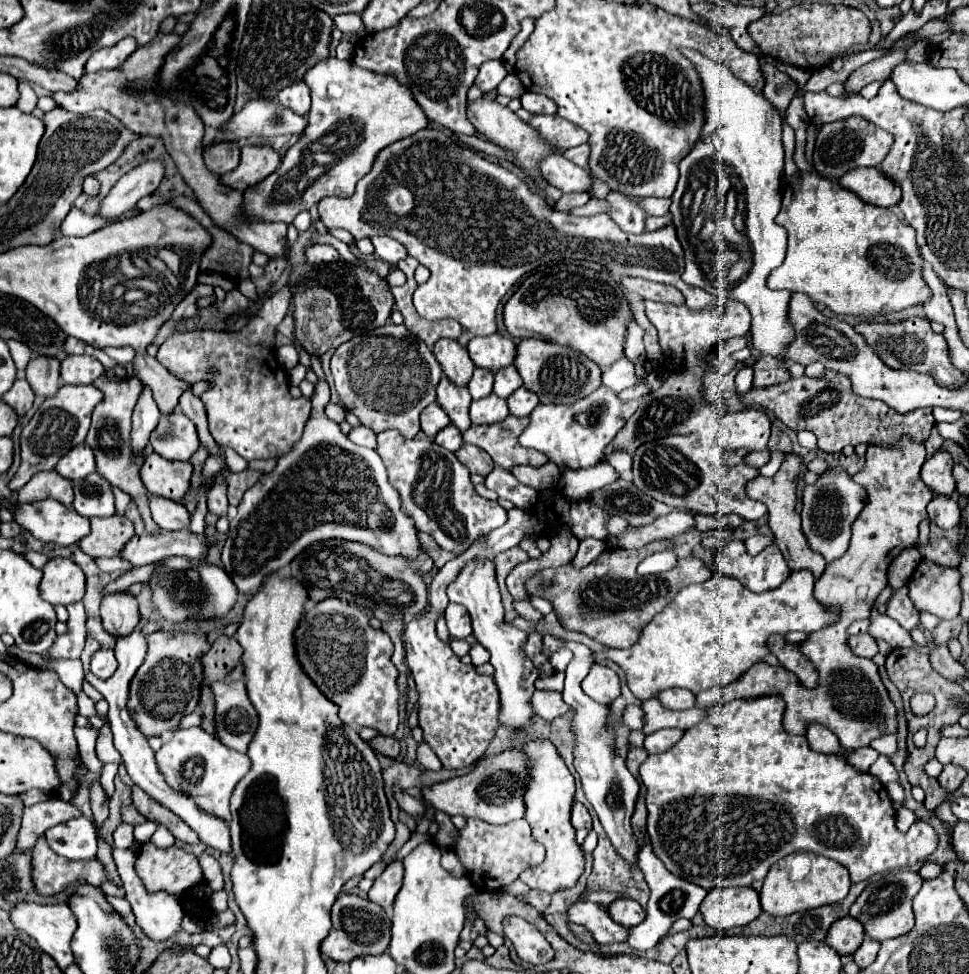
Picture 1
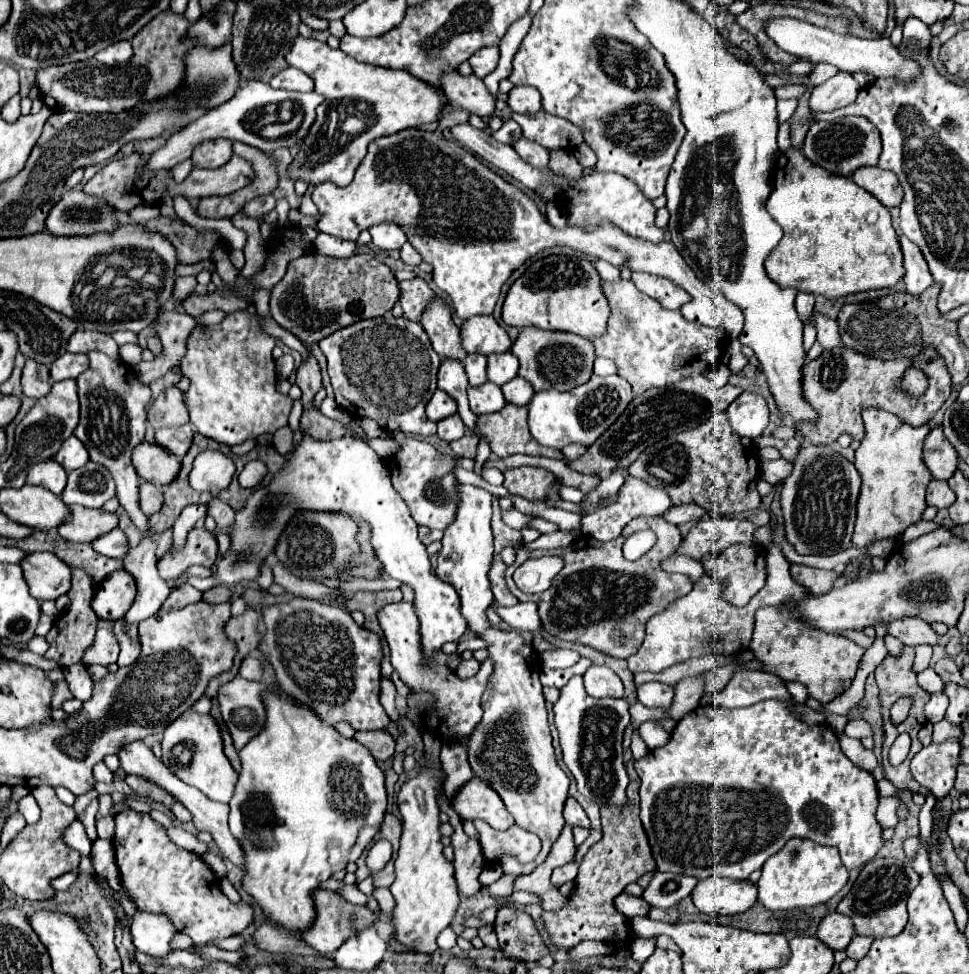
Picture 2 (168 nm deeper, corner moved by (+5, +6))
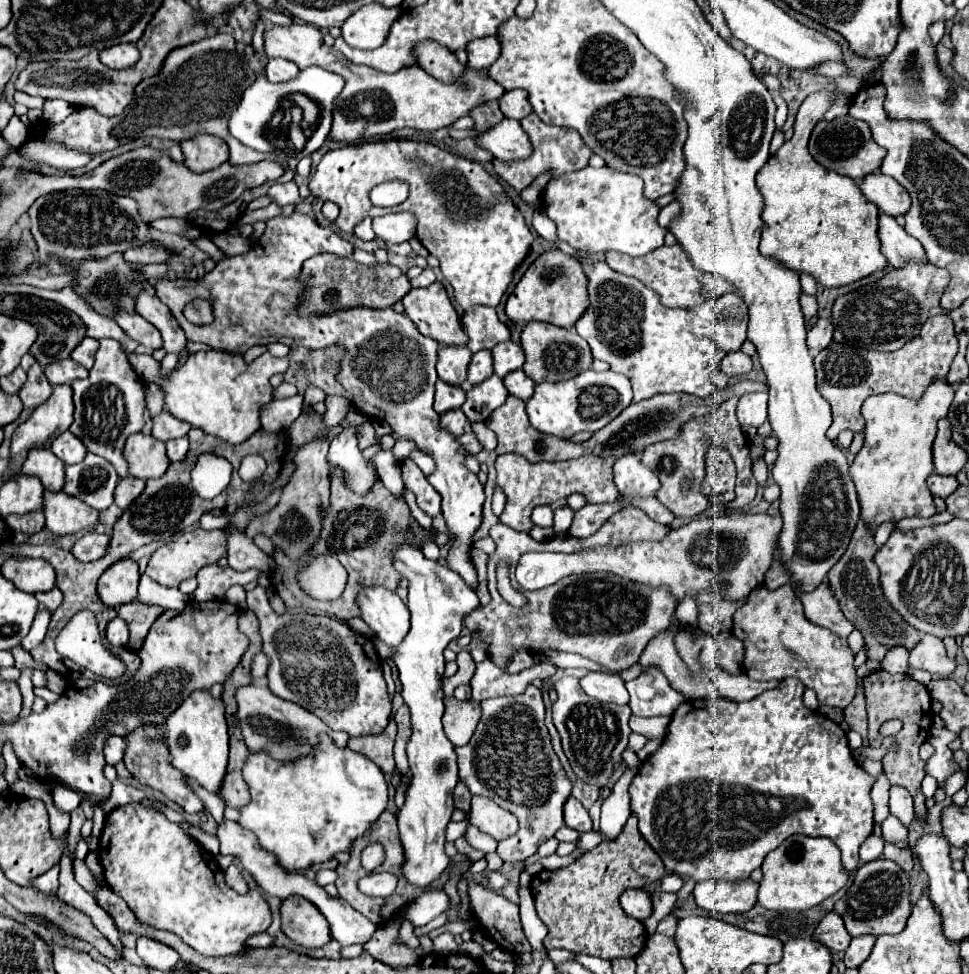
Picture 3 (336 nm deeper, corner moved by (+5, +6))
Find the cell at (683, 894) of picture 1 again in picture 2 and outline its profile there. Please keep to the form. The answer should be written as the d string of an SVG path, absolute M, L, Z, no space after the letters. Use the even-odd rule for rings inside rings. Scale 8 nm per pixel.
M654 872L642 898L654 908L670 910L672 906L682 902L686 896L690 896L696 884L698 884L698 880L692 876Z

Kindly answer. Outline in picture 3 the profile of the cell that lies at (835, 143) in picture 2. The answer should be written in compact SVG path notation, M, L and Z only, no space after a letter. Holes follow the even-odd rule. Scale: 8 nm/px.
M840 116L840 118L834 118L832 122L820 120L810 136L810 154L824 168L834 170L842 176L850 176L852 180L862 180L864 176L876 172L886 156L884 148L880 148L872 140L870 126L852 116Z

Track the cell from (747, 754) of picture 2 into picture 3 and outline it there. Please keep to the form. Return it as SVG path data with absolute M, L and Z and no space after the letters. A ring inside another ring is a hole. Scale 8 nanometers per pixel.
M786 678L776 688L762 692L760 696L756 696L750 702L734 702L734 700L726 700L726 698L686 700L684 704L680 704L676 708L676 712L672 714L672 722L668 724L668 730L666 730L666 736L664 736L662 744L658 746L658 750L654 754L650 754L642 762L638 774L634 776L634 780L628 788L628 792L630 792L630 810L638 818L638 830L642 834L642 838L658 852L658 856L662 858L662 862L668 870L672 870L674 874L680 874L680 876L690 876L696 882L750 878L752 870L762 866L762 860L766 858L766 854L770 850L774 850L776 846L780 846L792 834L830 838L842 852L844 868L848 872L854 872L858 868L858 864L860 864L858 848L870 836L872 826L874 826L872 810L870 810L870 802L872 802L870 800L870 790L872 790L874 778L854 760L852 750L848 748L846 732L840 728L840 724L826 718L818 710L810 710L810 708L804 706L804 702L802 702L804 690L806 690L806 686L800 680Z

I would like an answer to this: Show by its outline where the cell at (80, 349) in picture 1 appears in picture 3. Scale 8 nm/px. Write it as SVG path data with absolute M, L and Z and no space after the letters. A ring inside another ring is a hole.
M86 336L86 338L74 348L72 360L76 360L76 362L82 364L86 370L90 370L92 364L94 364L94 354L96 354L96 350L98 350L98 342L96 342L94 338L88 338L88 336Z

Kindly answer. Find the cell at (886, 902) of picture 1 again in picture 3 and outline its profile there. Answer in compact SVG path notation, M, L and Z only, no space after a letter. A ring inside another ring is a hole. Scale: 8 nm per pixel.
M872 860L858 868L848 892L834 904L850 936L898 934L910 916L910 874L892 860Z

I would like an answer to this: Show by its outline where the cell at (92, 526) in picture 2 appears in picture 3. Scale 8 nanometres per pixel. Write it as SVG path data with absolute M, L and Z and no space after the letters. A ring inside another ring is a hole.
M44 490L42 512L46 518L46 528L56 536L80 532L98 520L98 512L94 508L88 508L88 504L68 496L66 492Z

